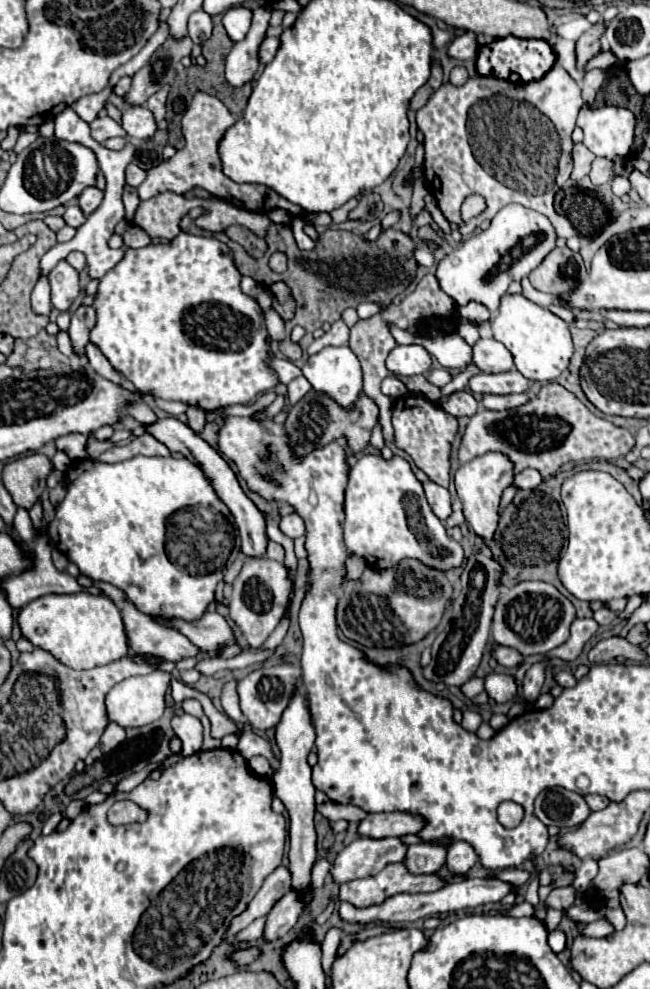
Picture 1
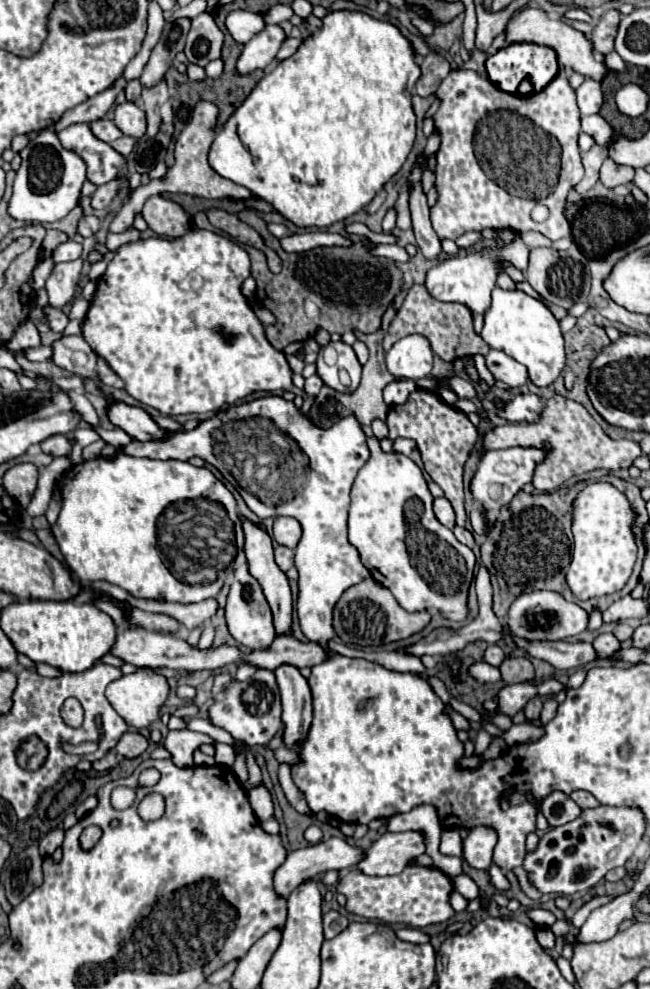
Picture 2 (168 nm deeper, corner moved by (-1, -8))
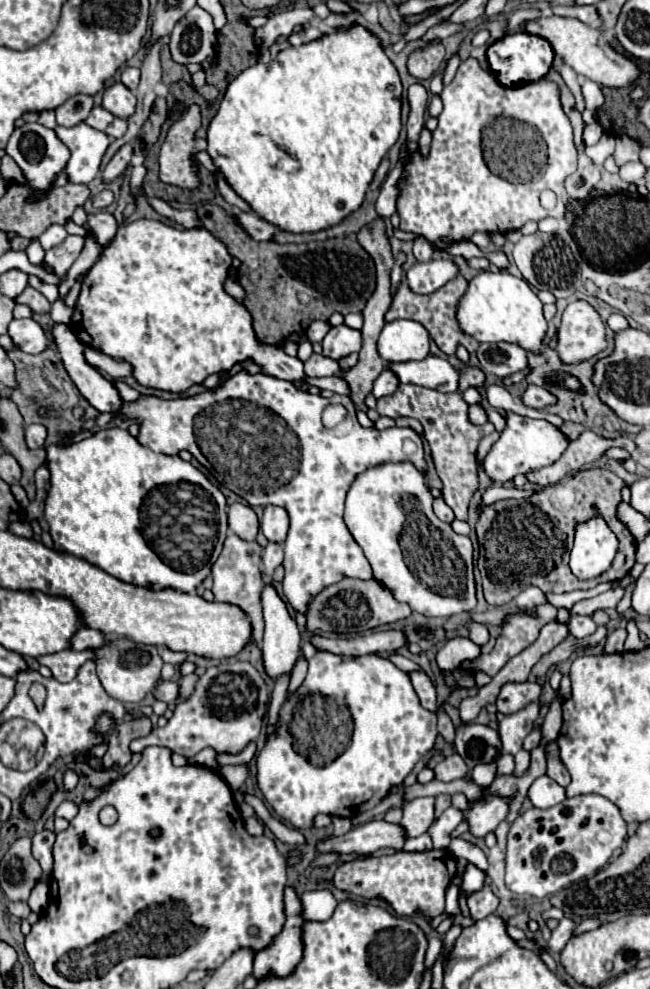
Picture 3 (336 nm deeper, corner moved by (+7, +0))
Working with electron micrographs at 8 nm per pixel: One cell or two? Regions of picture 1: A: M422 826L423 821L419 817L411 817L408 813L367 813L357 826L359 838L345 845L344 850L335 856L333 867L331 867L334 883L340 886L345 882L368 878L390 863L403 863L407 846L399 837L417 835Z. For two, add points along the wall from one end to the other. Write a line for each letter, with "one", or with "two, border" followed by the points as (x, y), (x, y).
A: two, border (359, 837), (366, 836), (377, 839), (392, 836), (398, 838)

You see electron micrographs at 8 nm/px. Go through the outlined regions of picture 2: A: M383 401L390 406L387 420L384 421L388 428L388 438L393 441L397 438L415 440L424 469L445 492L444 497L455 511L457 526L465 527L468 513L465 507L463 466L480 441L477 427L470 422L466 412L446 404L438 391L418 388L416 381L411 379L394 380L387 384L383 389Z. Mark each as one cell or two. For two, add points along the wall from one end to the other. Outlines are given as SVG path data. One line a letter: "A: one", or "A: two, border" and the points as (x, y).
A: two, border (416, 386), (403, 403), (390, 407)

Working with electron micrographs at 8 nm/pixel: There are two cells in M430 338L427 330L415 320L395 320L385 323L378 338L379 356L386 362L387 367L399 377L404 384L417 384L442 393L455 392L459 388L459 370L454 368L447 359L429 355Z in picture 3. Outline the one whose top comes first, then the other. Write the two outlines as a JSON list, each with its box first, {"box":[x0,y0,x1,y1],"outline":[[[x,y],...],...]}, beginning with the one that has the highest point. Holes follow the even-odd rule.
[{"box":[378,320,430,364],"outline":[[[395,320],[385,323],[378,338],[379,356],[386,364],[418,361],[430,351],[427,330],[415,320]]]},{"box":[387,355,459,393],"outline":[[[428,355],[423,360],[387,364],[404,384],[417,384],[442,393],[455,392],[459,388],[459,370],[447,359]]]}]

